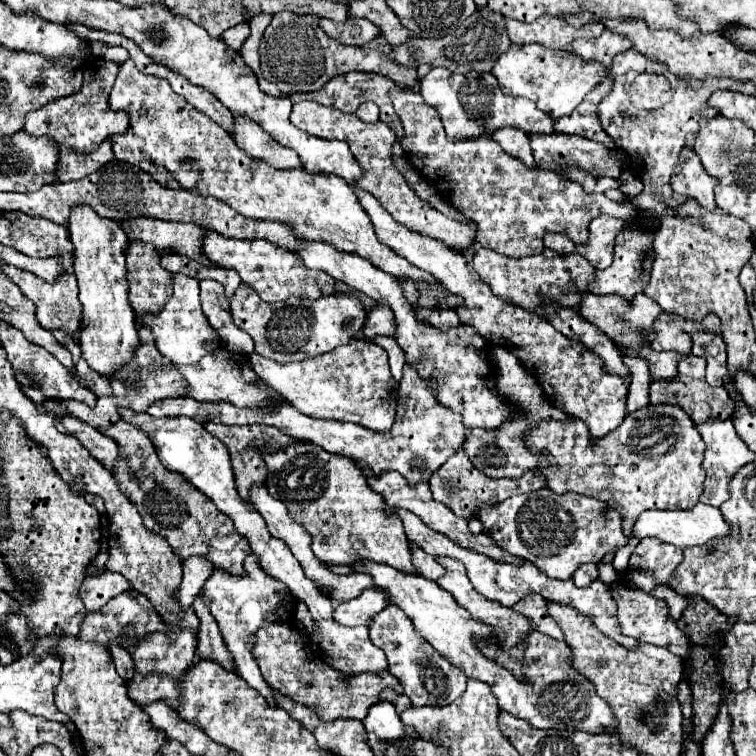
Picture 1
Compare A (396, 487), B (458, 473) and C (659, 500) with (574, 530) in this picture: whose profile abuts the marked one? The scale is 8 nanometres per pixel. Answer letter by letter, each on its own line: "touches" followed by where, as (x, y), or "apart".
A: touches (503, 547)
B: touches (508, 497)
C: touches (598, 500)

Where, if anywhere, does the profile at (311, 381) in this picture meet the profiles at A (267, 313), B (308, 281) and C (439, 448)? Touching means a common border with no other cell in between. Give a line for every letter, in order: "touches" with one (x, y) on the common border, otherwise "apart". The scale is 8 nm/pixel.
A: touches (301, 360)
B: apart
C: touches (348, 421)

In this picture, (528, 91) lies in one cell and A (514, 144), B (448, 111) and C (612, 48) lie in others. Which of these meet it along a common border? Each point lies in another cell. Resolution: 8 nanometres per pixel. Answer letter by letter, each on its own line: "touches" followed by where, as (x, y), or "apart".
A: apart
B: touches (520, 96)
C: touches (589, 60)

